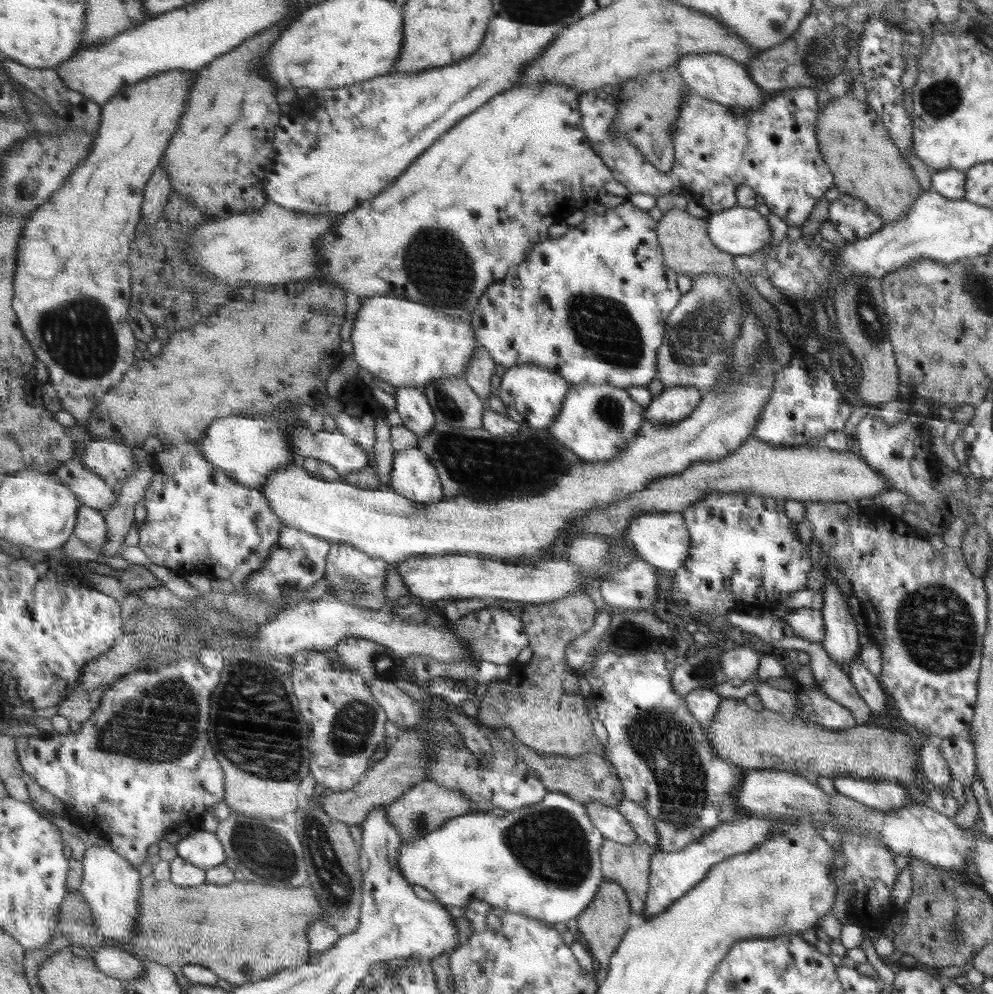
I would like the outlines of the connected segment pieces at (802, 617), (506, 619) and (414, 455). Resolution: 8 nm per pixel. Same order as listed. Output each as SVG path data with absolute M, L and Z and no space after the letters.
M800 609L792 610L785 620L792 630L802 638L815 643L821 643L825 637L825 622L822 610Z
M488 605L477 611L464 613L460 619L455 622L455 634L459 640L463 640L466 646L471 650L471 656L475 660L492 662L492 664L512 663L516 656L520 654L522 648L528 646L528 638L524 634L524 626L520 618L516 618L514 613L506 612L505 609L497 606Z
M417 446L395 451L389 486L413 502L443 501L444 486L435 465Z

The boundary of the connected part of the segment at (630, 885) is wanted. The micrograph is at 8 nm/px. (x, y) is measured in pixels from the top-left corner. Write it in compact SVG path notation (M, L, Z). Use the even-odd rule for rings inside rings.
M606 839L600 850L604 878L626 890L634 916L639 920L646 909L647 894L650 892L653 856L650 846L640 839L636 844L620 844Z

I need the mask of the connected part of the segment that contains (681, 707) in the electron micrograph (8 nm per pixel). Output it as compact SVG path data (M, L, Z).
M601 651L600 654L598 652L598 656L596 654L594 658L591 660L591 662L583 669L582 674L584 678L588 680L591 686L590 696L593 699L594 704L596 705L596 713L598 713L597 720L600 720L600 722L602 722L602 724L606 728L606 732L608 733L608 742L606 742L606 755L605 756L606 756L606 759L610 759L610 761L614 764L615 771L618 774L618 779L620 779L620 783L622 783L622 787L624 788L623 793L624 793L625 798L628 800L631 800L632 802L639 803L639 805L643 806L644 810L647 810L647 813L650 814L651 817L655 819L655 823L656 823L656 826L658 827L658 833L660 836L660 851L666 852L666 853L674 853L676 851L682 851L684 847L688 847L688 845L690 845L690 843L692 842L700 841L700 839L702 839L705 836L705 834L708 834L709 832L713 832L713 830L715 830L718 826L725 824L725 822L730 822L731 820L735 820L735 818L737 818L739 814L742 813L744 817L746 817L746 815L748 814L744 814L744 812L741 812L741 810L739 809L739 806L737 805L737 802L735 801L735 798L737 798L737 794L735 793L737 792L736 787L738 787L738 785L742 783L742 777L744 777L744 771L743 771L744 769L736 768L733 762L730 762L728 759L724 759L719 754L717 755L717 754L714 754L714 752L712 752L712 747L710 746L710 742L708 742L708 738L706 738L706 734L704 734L704 726L701 725L700 722L698 722L698 720L696 720L696 718L692 716L692 713L690 712L690 710L688 710L688 706L686 706L685 697L678 694L673 684L670 684L670 672L668 672L668 669L669 668L666 668L666 660L664 660L664 653L650 652L646 654L618 656L617 654L614 654L613 652L610 652L610 651L606 651L606 652Z

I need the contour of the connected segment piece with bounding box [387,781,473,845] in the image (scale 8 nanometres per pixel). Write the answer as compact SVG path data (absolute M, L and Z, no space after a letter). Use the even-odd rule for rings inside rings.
M423 781L412 787L395 800L387 805L387 817L391 825L399 832L402 844L414 840L416 837L428 834L430 831L440 828L451 818L466 815L473 810L471 802L458 789L446 788L434 782Z

